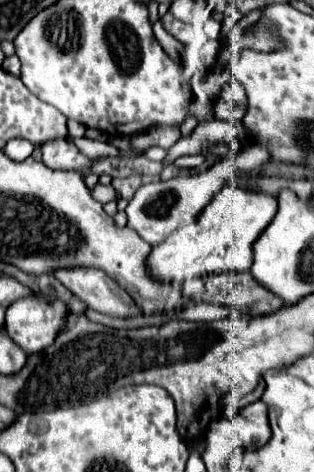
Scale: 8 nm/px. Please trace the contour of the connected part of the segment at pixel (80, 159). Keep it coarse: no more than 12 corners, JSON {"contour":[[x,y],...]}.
{"contour":[[73,141],[43,145],[43,163],[51,169],[81,169],[91,161]]}

